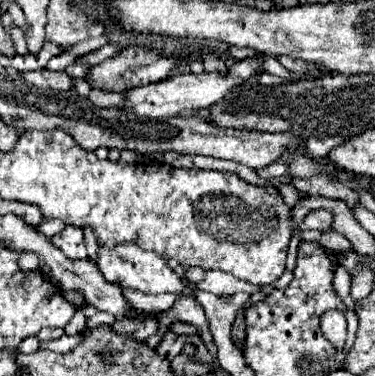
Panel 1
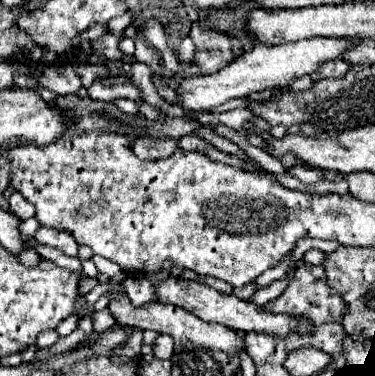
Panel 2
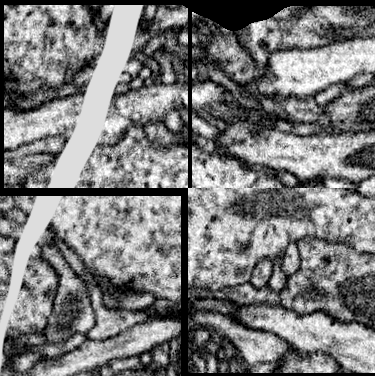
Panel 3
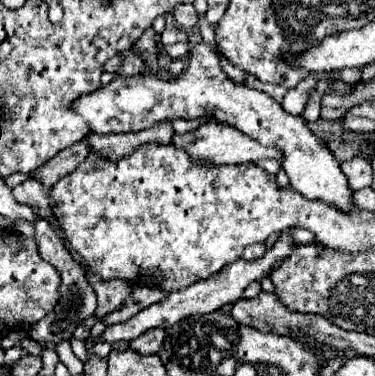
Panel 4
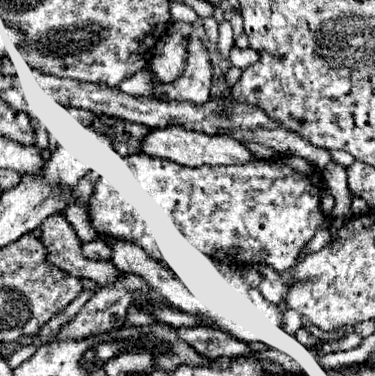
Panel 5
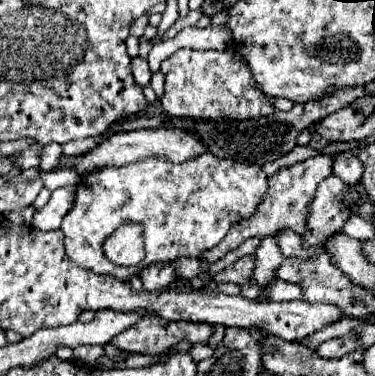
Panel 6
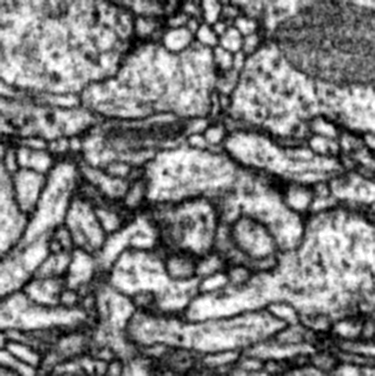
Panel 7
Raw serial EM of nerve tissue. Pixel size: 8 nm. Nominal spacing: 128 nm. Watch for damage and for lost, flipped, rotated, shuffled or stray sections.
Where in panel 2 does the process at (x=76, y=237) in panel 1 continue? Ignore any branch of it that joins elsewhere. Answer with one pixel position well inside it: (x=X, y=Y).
(x=62, y=241)

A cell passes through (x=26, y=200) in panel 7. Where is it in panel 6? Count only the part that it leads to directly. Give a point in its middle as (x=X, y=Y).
(x=326, y=218)

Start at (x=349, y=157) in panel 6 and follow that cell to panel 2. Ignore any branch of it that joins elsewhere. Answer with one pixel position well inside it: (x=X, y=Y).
(x=364, y=186)

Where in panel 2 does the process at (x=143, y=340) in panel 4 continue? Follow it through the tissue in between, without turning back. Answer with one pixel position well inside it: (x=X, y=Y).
(x=163, y=349)

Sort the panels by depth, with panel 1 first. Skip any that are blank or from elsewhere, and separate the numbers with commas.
1, 2, 3, 4, 5, 6, 7

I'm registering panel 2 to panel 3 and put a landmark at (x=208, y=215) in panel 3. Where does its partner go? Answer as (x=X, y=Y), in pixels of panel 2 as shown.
(x=196, y=215)

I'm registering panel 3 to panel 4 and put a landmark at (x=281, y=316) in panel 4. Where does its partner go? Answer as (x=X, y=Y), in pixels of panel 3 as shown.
(x=291, y=315)

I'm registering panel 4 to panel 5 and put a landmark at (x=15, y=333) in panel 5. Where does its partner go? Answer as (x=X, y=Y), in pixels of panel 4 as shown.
(x=347, y=322)

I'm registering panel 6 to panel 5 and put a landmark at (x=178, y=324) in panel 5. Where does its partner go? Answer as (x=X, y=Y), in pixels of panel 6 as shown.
(x=186, y=316)

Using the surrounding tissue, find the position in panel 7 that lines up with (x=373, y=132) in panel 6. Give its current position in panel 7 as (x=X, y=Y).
(x=1, y=132)

